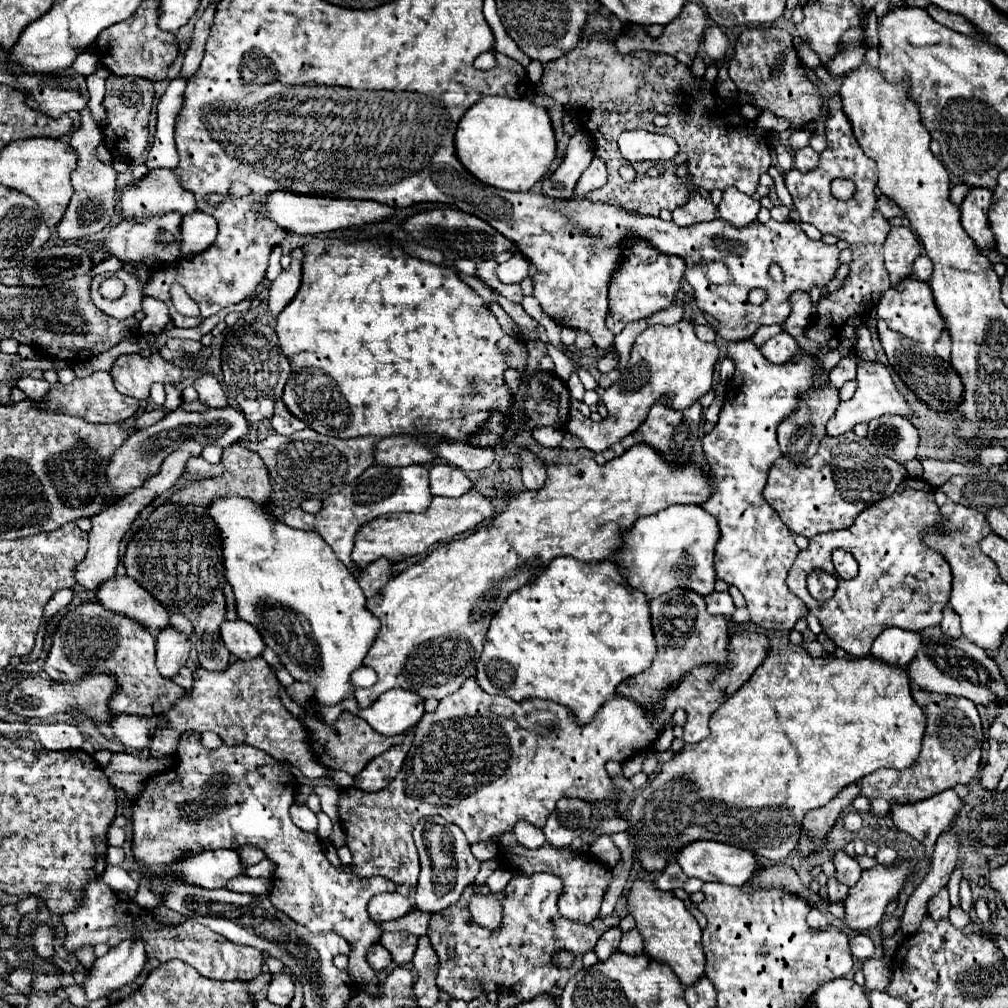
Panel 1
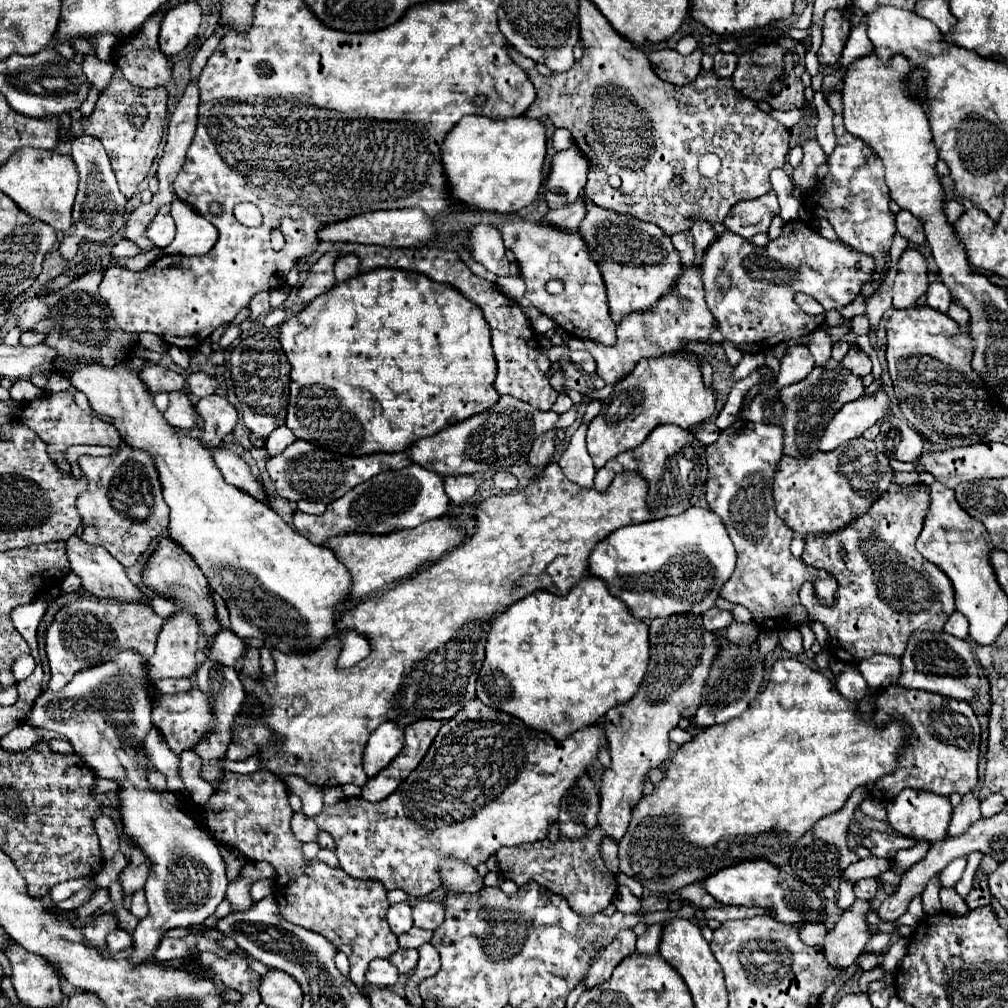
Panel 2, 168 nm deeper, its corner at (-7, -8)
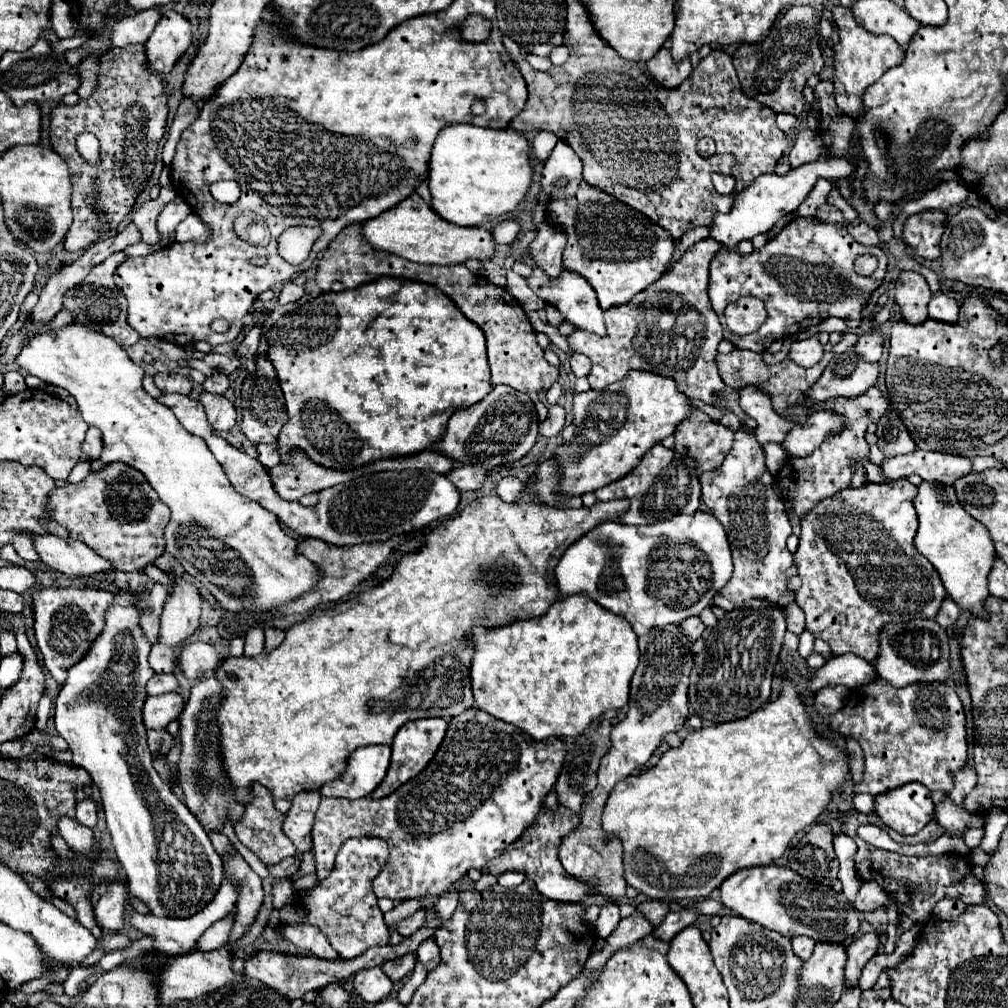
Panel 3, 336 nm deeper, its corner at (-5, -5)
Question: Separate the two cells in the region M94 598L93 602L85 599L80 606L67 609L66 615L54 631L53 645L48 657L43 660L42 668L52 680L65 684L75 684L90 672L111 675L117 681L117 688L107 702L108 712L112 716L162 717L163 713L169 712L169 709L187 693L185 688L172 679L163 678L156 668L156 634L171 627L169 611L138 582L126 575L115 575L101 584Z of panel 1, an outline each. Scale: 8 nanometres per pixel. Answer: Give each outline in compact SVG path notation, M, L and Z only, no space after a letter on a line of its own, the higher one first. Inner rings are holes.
M115 575L98 587L94 598L115 615L137 621L152 635L171 627L169 611L130 576Z
M85 599L80 606L67 609L54 631L53 645L42 668L52 680L65 684L75 684L90 672L111 675L117 681L117 688L107 702L112 716L162 717L185 697L187 690L159 674L156 635L142 628L137 621L106 610L98 600L92 601Z

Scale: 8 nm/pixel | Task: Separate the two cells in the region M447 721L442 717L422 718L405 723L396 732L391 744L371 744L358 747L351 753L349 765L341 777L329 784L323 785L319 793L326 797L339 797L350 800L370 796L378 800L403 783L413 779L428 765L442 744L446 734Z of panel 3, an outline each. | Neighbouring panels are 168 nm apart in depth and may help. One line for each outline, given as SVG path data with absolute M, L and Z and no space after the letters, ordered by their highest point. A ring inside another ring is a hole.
M442 717L422 718L405 723L396 732L394 740L391 742L392 756L388 771L380 785L370 793L370 798L378 800L386 797L406 781L416 777L438 751L439 745L442 744L443 737L446 734L447 725L447 721Z
M371 744L351 753L349 765L341 777L323 785L319 793L326 797L350 800L370 796L380 785L390 766L391 744Z

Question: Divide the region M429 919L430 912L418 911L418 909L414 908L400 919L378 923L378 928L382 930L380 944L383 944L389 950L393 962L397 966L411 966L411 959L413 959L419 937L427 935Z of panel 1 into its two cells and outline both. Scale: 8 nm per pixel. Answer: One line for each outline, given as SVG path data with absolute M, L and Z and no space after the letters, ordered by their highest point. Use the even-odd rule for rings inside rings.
M414 908L400 919L378 923L378 928L382 932L407 931L421 937L427 935L429 919L430 912L418 911L418 909Z
M407 931L382 932L380 944L383 944L397 966L411 966L419 936Z

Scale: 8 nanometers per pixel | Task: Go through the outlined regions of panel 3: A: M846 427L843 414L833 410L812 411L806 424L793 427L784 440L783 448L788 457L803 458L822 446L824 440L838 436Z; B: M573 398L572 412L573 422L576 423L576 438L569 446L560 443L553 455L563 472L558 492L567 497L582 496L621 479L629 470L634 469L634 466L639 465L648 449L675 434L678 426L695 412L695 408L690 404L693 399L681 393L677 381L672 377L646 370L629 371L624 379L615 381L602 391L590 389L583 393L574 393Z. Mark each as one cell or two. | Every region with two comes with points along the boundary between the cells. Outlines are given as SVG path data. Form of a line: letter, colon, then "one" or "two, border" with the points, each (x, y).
A: one
B: one

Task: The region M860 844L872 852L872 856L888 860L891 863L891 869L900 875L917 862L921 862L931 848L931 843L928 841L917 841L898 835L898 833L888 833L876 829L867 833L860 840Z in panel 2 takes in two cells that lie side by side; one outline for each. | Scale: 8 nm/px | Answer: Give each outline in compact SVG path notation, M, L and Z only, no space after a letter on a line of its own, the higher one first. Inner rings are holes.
M876 829L871 830L870 833L867 833L860 840L861 846L872 852L872 856L888 860L889 863L895 861L896 853L899 850L911 848L916 843L916 839L901 836L898 833L888 833Z
M917 841L915 846L908 849L901 849L896 853L895 861L891 863L891 869L894 869L897 874L904 874L917 862L921 862L925 855L928 855L931 843L928 841Z

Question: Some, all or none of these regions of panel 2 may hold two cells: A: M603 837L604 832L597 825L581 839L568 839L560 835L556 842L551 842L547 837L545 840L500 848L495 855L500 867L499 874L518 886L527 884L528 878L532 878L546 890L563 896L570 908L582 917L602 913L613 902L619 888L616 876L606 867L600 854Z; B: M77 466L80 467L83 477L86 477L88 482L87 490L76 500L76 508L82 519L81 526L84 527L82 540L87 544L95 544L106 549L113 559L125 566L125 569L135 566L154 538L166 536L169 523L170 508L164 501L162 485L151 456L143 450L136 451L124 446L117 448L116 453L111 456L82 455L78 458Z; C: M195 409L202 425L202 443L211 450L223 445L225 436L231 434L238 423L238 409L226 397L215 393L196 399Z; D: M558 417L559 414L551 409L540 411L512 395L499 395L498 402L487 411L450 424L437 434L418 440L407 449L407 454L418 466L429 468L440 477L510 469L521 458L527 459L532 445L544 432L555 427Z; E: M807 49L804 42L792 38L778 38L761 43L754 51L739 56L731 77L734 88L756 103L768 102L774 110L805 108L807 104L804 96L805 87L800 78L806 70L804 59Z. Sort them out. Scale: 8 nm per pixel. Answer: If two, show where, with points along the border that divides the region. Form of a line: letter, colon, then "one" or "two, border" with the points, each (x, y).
A: one
B: one
C: one
D: one
E: one

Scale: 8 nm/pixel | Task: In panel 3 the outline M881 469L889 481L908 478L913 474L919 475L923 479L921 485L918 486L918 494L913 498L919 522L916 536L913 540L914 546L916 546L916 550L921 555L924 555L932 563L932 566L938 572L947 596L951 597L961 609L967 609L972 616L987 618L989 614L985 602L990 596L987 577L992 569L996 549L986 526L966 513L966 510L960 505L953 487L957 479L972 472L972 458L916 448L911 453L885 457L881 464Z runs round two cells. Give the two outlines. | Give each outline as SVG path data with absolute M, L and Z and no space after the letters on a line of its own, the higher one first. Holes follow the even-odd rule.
M916 448L911 453L885 457L881 469L889 481L916 474L924 481L954 486L957 479L972 472L972 458Z
M922 480L913 503L919 522L913 540L916 550L932 563L947 596L961 609L967 609L972 616L987 618L989 614L985 602L990 596L987 577L996 556L988 529L966 513L953 486Z

